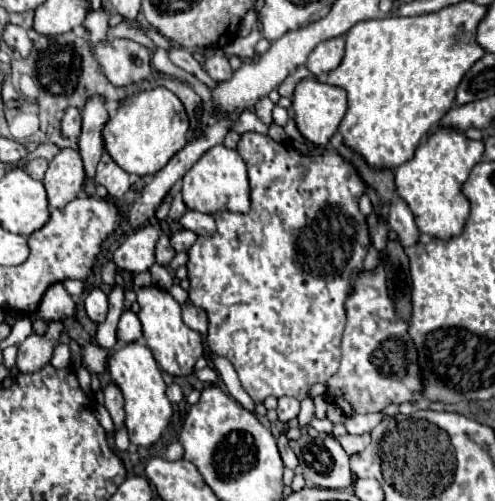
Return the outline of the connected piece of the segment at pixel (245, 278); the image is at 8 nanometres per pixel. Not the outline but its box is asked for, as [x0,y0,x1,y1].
[187,132,371,402]

